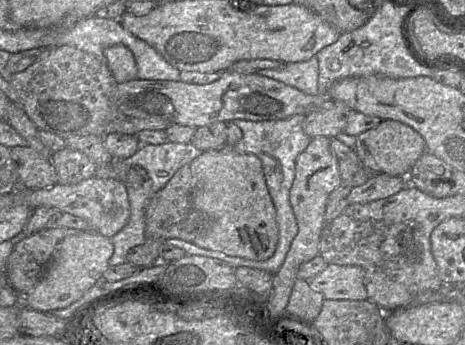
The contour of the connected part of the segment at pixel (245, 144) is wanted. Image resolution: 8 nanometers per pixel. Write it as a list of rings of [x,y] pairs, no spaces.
[[[297,114],[281,120],[233,120],[233,123],[242,131],[241,140],[233,148],[239,153],[253,154],[261,160],[266,185],[275,206],[279,236],[275,252],[269,259],[255,263],[255,267],[273,275],[284,263],[290,245],[298,231],[297,220],[290,203],[289,193],[295,178],[296,158],[306,149],[311,141],[311,138],[304,132],[306,118],[307,115]]]

